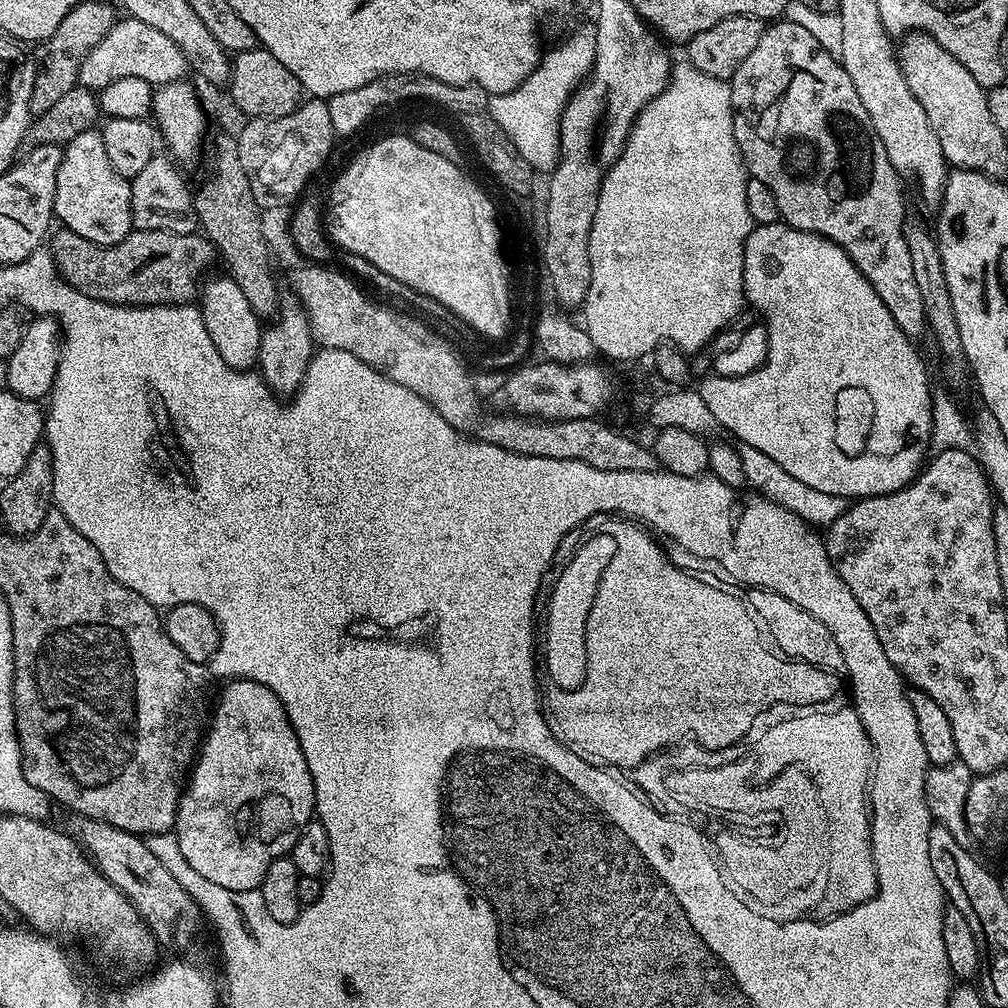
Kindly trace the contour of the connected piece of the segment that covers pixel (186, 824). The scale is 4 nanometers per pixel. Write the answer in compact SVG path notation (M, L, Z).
M232 678L225 684L228 685L225 686L224 693L221 696L219 693L218 699L215 701L214 711L211 713L210 723L206 728L206 735L203 737L198 755L190 769L186 787L180 794L174 835L182 850L182 858L186 858L186 862L190 862L190 866L194 866L194 870L198 870L198 874L202 874L202 878L210 878L210 882L215 882L218 886L226 886L226 890L255 893L266 878L266 870L270 870L270 862L285 859L291 853L294 842L298 842L304 827L308 825L309 820L313 819L316 810L314 782L310 778L310 766L306 766L302 746L294 734L283 702L266 685L253 680Z

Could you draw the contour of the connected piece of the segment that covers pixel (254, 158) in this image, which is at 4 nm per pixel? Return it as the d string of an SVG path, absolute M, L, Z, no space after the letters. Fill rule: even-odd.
M308 98L290 114L282 114L282 118L252 118L247 123L236 136L236 149L256 203L265 209L275 204L291 205L309 187L308 179L332 152L334 133L327 103Z

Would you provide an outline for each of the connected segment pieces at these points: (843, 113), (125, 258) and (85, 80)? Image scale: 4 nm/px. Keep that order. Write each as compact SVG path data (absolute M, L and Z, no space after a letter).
M786 18L777 19L765 27L764 33L758 38L758 46L750 50L750 58L738 66L738 70L732 75L730 81L732 86L732 117L734 118L734 138L738 150L744 159L744 167L751 179L758 182L766 182L770 186L770 194L774 194L774 199L778 202L780 220L792 228L806 230L807 232L819 232L821 236L827 236L862 270L862 274L874 286L874 290L882 302L886 302L886 310L894 314L898 326L906 335L919 338L926 332L926 319L924 317L924 307L922 306L922 294L914 282L914 266L910 262L910 249L906 247L906 234L904 233L904 192L900 189L902 177L900 173L890 166L890 158L886 158L886 150L882 142L878 142L878 134L874 134L874 126L870 126L870 114L866 114L866 109L862 106L862 98L858 98L858 90L854 90L854 82L850 82L850 74L840 65L839 59L832 56L818 42L814 42L810 35L802 26L790 22Z
M65 227L59 231L50 236L56 269L82 294L111 304L192 304L202 288L204 271L218 256L207 236L172 228L136 228L125 240L110 246L90 242Z
M120 18L106 36L90 50L90 54L86 54L80 67L79 83L83 87L99 90L110 86L110 82L115 82L117 78L146 78L146 82L159 86L185 79L189 68L182 50L178 50L178 46L174 46L173 40L166 38L166 34L154 30L154 26L146 26L146 22Z

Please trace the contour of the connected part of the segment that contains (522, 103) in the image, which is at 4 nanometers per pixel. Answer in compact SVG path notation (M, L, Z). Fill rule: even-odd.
M591 23L584 24L580 29L577 30L576 33L573 34L572 37L569 38L568 41L565 42L561 48L556 48L552 53L545 55L543 59L541 59L540 65L531 72L530 75L526 77L526 79L520 83L520 85L514 90L510 90L506 94L498 94L497 96L492 96L488 102L488 111L487 115L490 115L494 118L494 122L498 122L498 126L502 126L502 130L506 130L506 134L512 141L514 142L514 146L519 152L525 154L533 154L532 152L552 152L552 154L559 153L560 150L560 114L562 111L562 102L567 101L570 90L575 90L580 87L582 81L587 77L592 63L594 62L594 54L596 53L596 29L593 27Z

